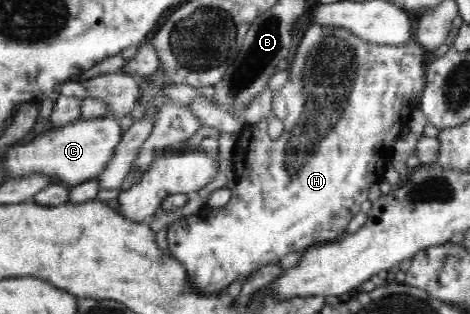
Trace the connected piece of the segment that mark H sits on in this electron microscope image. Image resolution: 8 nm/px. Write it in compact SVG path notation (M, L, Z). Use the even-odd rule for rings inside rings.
M310 25L308 27L301 39L301 43L299 43L291 66L287 67L288 81L279 91L273 91L267 96L273 105L273 115L279 121L282 121L282 125L284 125L283 133L273 140L269 135L270 132L267 132L269 122L266 118L254 124L243 125L237 135L238 139L232 153L232 162L237 179L235 179L236 185L232 189L229 203L220 208L211 207L207 216L201 216L199 211L197 211L197 213L193 213L189 217L181 217L181 219L173 222L168 227L167 242L169 243L169 253L185 264L185 274L187 274L187 280L189 280L193 290L199 290L199 292L221 292L227 289L236 279L245 280L251 273L261 269L264 265L279 263L279 260L287 253L305 251L316 243L334 242L346 234L348 223L357 213L361 212L361 203L365 203L368 199L369 187L373 183L379 183L382 179L388 158L391 157L390 150L395 141L399 140L403 128L409 123L409 116L412 113L413 106L418 109L420 107L421 97L426 84L425 55L426 49L413 41L413 39L399 46L377 45L360 39L347 29L320 27L319 25Z

